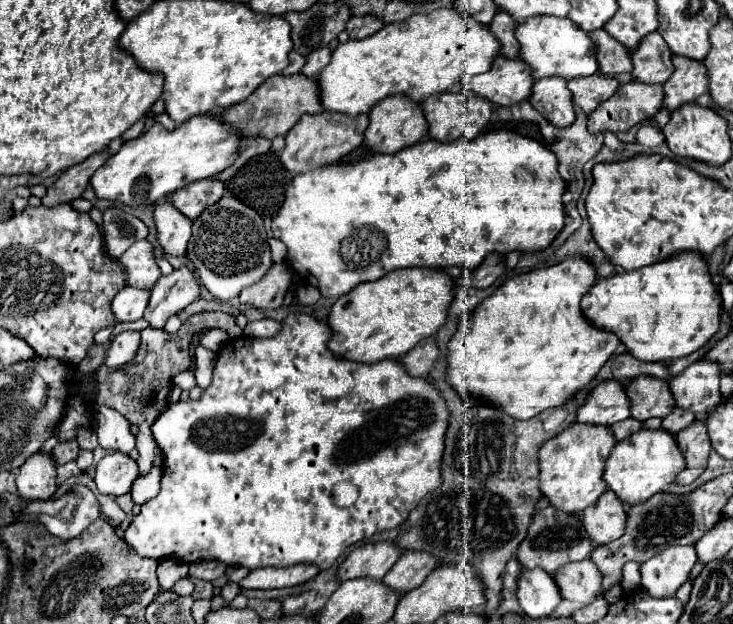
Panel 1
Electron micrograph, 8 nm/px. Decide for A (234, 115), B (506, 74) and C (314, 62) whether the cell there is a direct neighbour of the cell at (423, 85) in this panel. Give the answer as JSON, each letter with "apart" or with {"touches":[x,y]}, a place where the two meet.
{"A":{"touches":[320,94]},"B":{"touches":[489,67]},"C":{"touches":[327,65]}}

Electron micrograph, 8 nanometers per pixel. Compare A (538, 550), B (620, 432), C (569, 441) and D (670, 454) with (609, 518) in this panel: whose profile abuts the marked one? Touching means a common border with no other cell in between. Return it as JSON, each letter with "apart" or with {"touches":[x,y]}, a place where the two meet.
{"A":{"touches":[586,531]},"B":"apart","C":{"touches":[596,502]},"D":{"touches":[617,496]}}

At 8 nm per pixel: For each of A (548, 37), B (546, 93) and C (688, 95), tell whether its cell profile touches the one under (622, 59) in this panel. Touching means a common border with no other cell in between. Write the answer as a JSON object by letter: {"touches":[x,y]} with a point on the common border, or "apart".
{"A":{"touches":[594,52]},"B":"apart","C":"apart"}

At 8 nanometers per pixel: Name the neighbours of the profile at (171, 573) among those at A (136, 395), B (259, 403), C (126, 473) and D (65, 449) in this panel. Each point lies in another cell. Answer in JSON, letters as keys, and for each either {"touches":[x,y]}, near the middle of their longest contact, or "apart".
{"A":"apart","B":{"touches":[174,558]},"C":"apart","D":"apart"}

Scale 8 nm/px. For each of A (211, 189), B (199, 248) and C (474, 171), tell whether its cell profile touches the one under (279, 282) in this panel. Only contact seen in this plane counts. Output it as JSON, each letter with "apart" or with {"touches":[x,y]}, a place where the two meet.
{"A":"apart","B":{"touches":[260,280]},"C":{"touches":[291,268]}}

